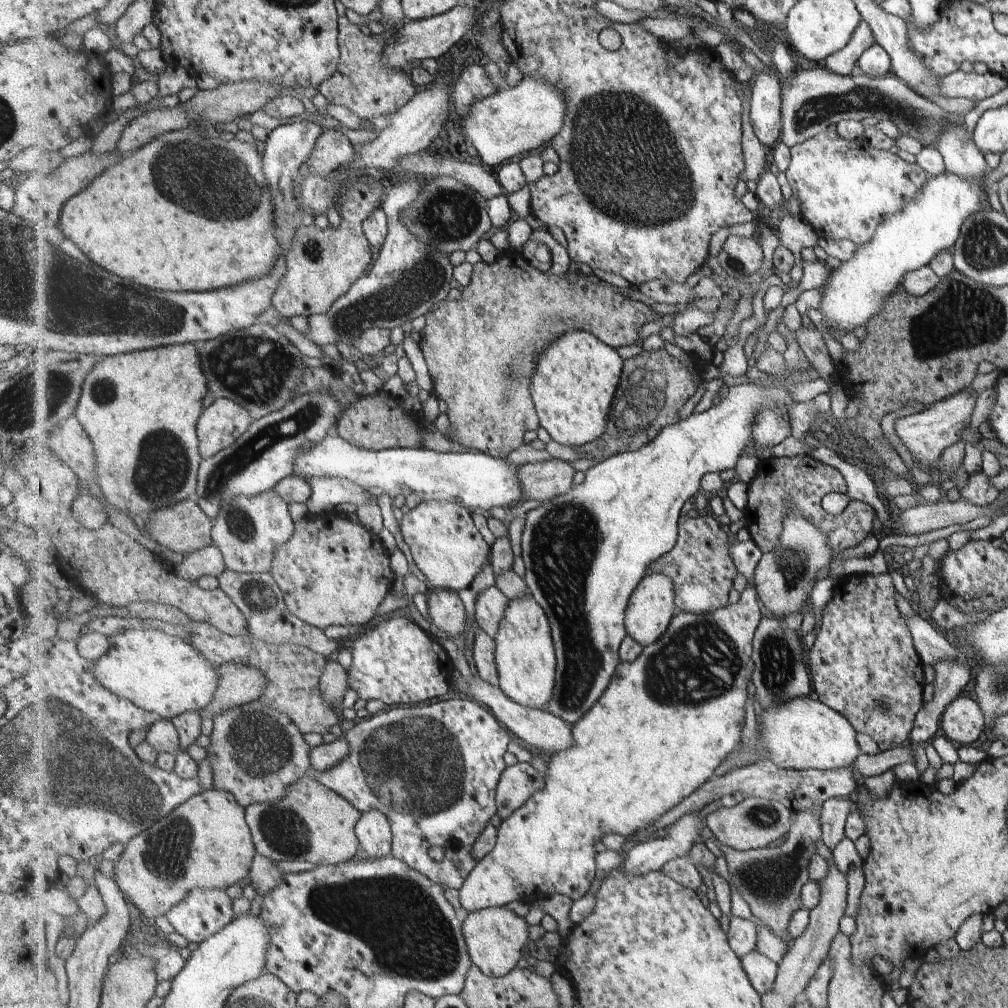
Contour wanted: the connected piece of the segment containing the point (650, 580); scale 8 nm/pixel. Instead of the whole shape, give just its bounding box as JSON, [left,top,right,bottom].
[626,573,677,648]

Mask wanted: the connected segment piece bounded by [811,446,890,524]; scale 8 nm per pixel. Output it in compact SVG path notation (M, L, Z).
M823 446L811 452L811 456L838 468L847 479L850 490L848 492L849 497L869 503L876 510L878 520L884 524L888 523L890 519L882 499L879 498L879 486L877 486L875 478L869 474L869 470L865 466L857 466L847 458L843 459L841 456L837 456L833 450Z

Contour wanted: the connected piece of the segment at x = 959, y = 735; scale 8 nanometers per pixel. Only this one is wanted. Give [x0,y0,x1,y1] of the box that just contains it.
[939,694,985,746]

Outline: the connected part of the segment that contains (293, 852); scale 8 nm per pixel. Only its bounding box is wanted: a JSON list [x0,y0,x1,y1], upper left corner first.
[246,774,362,865]

